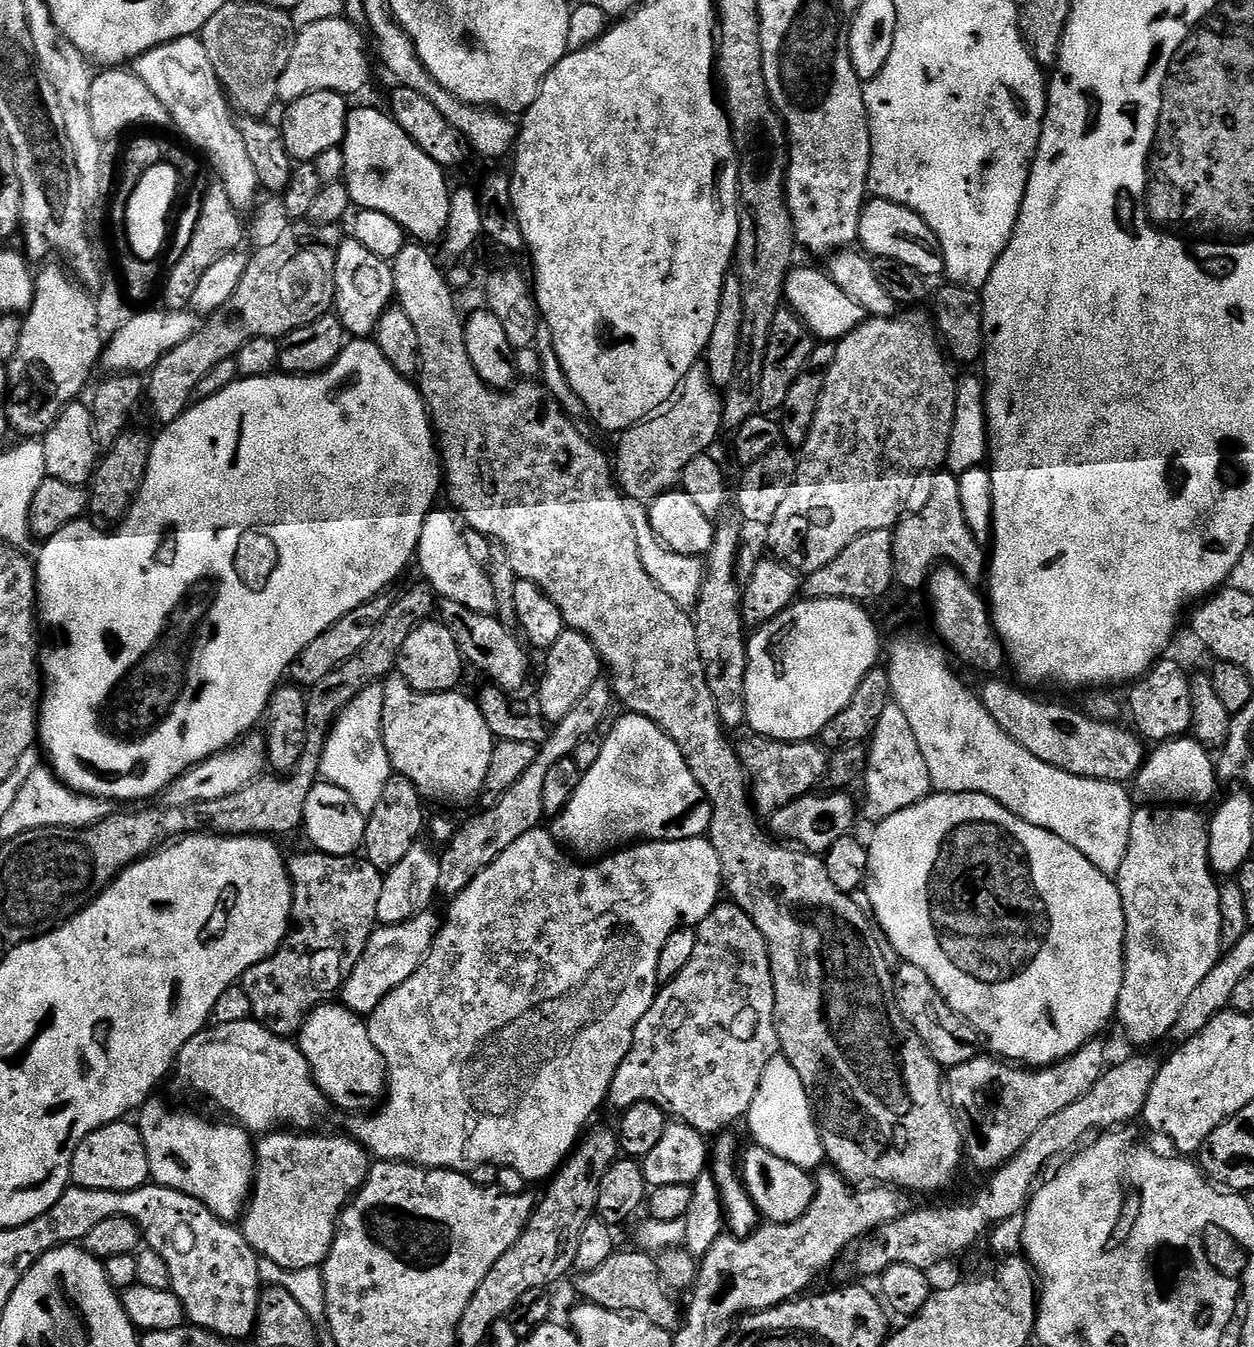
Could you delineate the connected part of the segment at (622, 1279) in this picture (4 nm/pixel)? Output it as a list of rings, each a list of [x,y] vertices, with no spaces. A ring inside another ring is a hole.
[[[617,1251],[610,1258],[606,1258],[603,1266],[598,1270],[583,1273],[579,1277],[576,1288],[583,1299],[590,1304],[597,1304],[611,1312],[623,1312],[650,1318],[658,1326],[675,1330],[682,1323],[682,1308],[675,1304],[666,1291],[666,1285],[656,1271],[656,1261],[647,1251],[636,1252]]]

